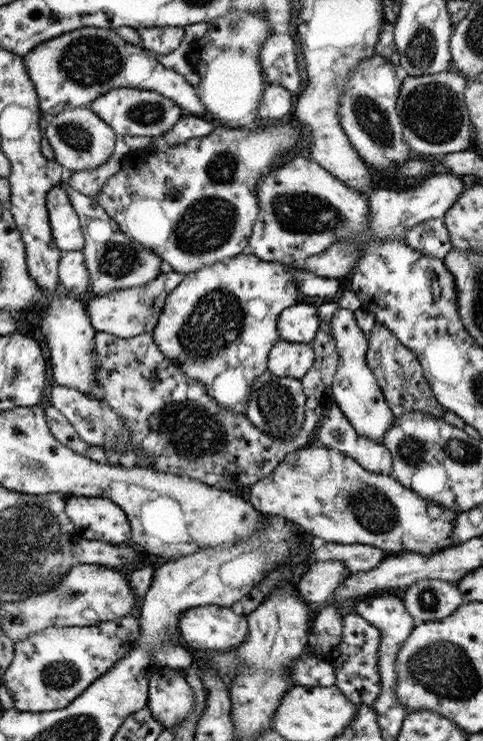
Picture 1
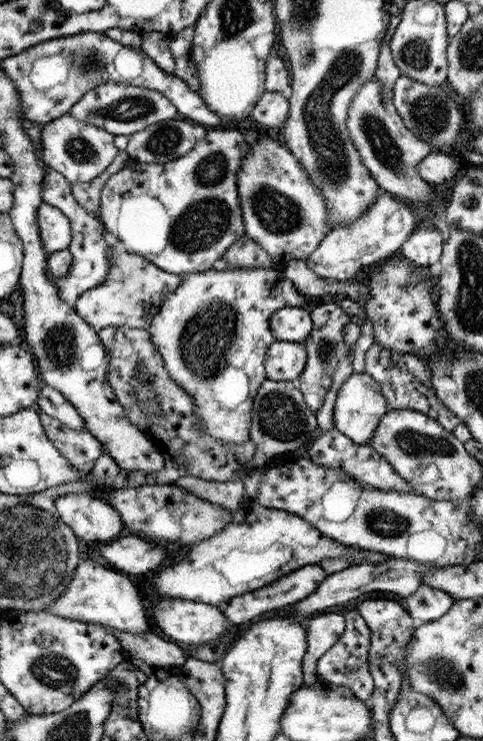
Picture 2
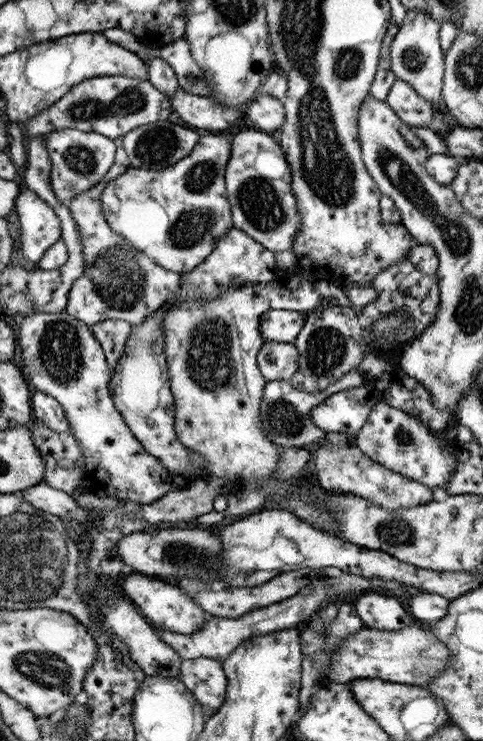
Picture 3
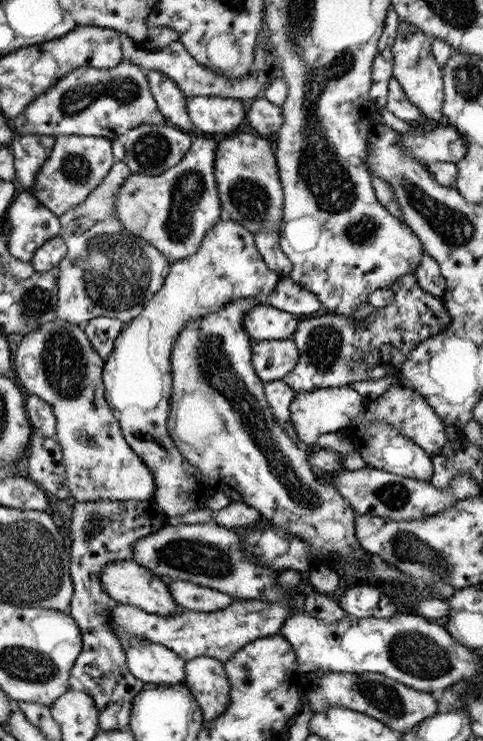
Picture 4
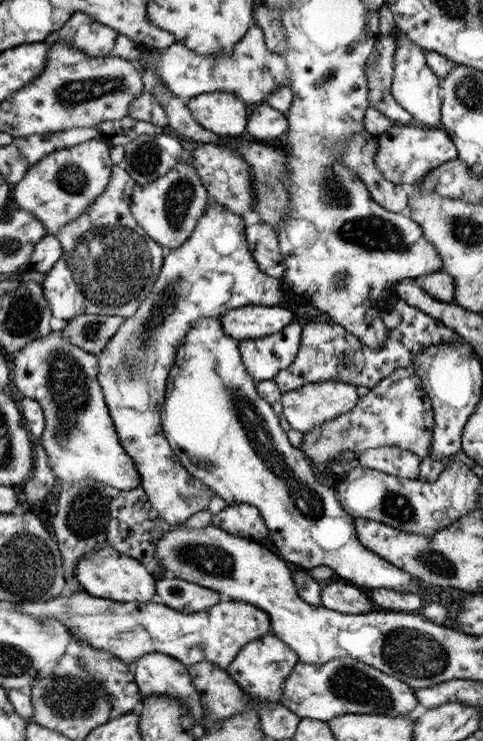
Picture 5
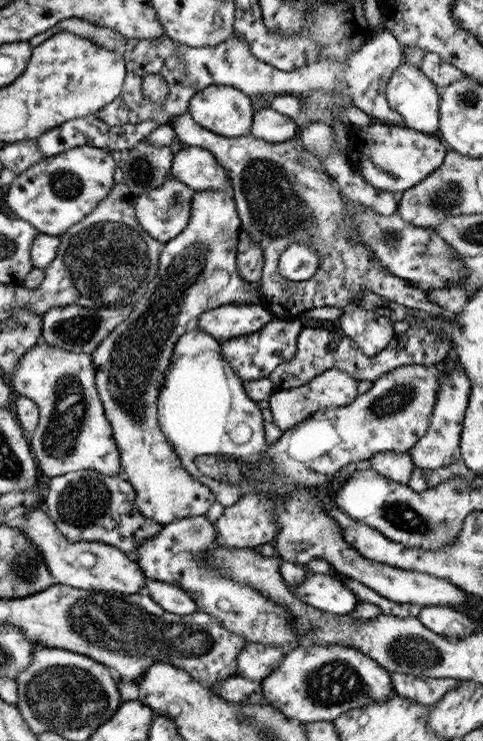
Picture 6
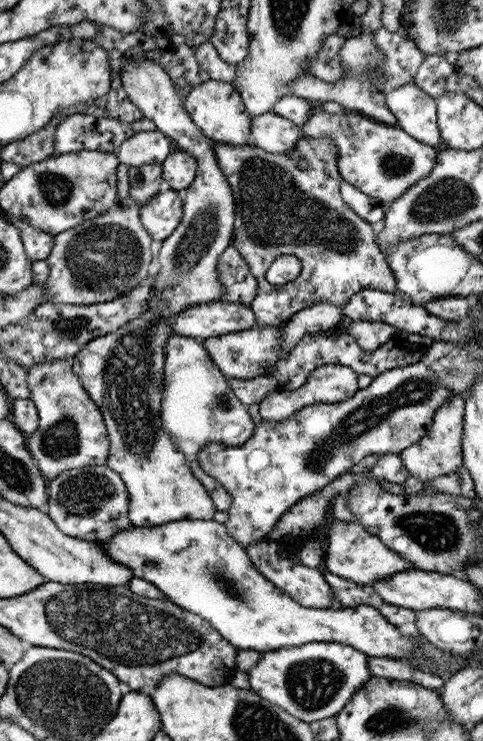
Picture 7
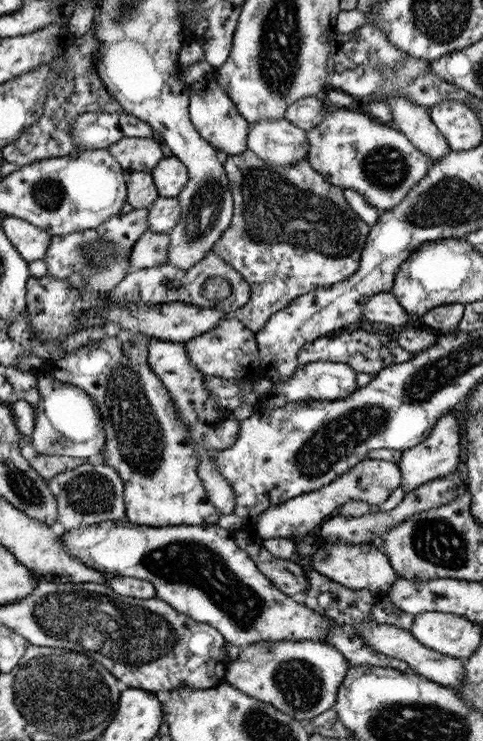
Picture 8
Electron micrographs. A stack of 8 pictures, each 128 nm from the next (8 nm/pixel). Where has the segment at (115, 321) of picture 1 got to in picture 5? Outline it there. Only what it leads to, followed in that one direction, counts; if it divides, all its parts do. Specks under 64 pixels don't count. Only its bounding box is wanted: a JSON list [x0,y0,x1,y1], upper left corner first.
[41,164,166,321]

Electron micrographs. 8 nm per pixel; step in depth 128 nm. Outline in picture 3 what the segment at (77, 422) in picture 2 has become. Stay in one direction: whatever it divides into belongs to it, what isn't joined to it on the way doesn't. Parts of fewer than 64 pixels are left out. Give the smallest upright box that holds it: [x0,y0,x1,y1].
[30,391,67,433]

